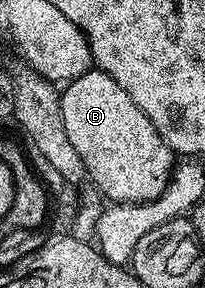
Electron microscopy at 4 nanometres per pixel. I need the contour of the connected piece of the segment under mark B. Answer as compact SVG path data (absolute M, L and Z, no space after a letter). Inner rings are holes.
M91 68L68 82L60 90L60 107L70 144L82 156L91 185L97 186L109 203L149 202L165 190L172 178L174 152L150 124L146 112L109 74Z

